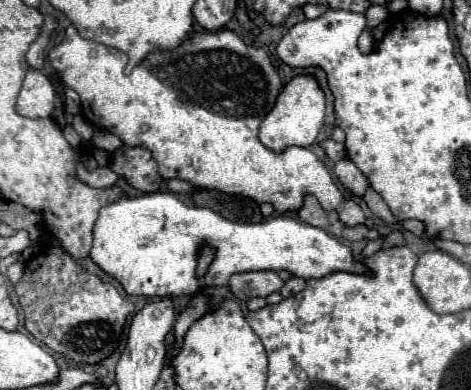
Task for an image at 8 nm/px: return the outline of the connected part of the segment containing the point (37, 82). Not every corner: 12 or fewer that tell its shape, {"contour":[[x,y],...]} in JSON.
{"contour":[[29,70],[17,98],[17,112],[47,118],[55,88],[39,70]]}

